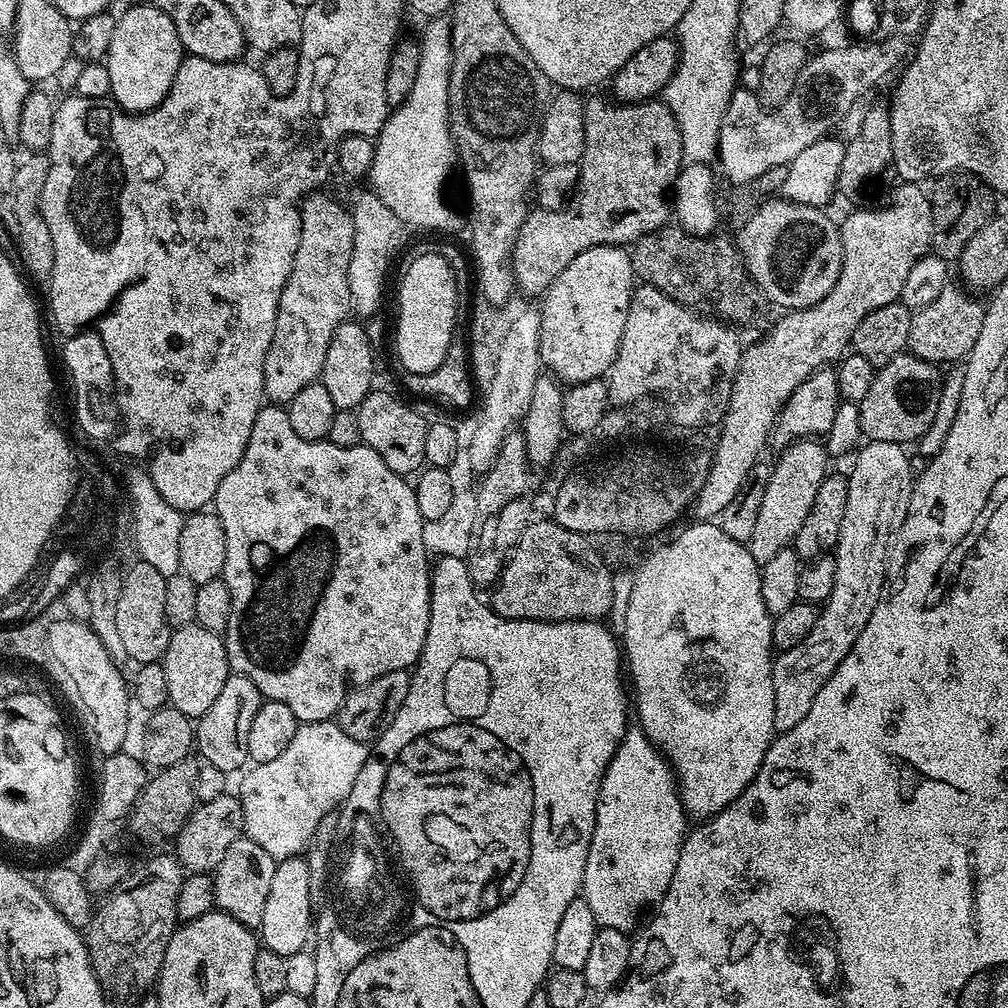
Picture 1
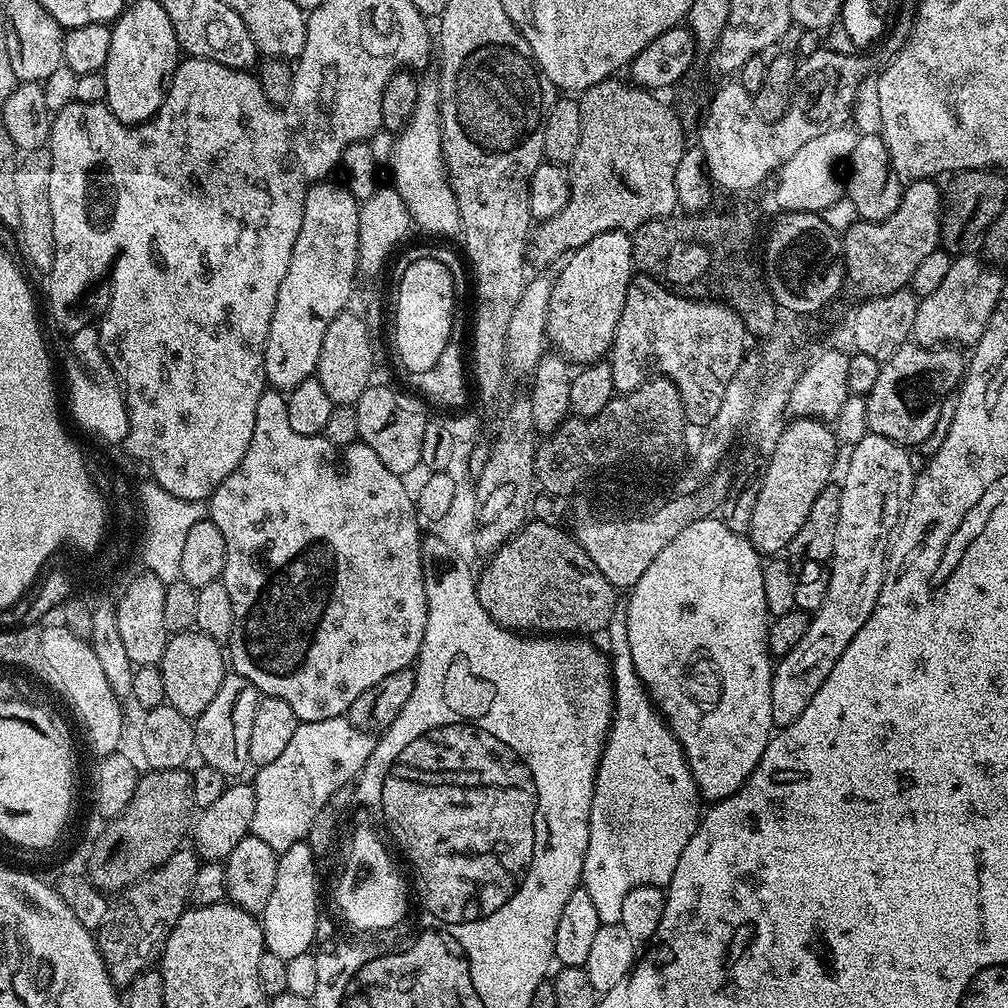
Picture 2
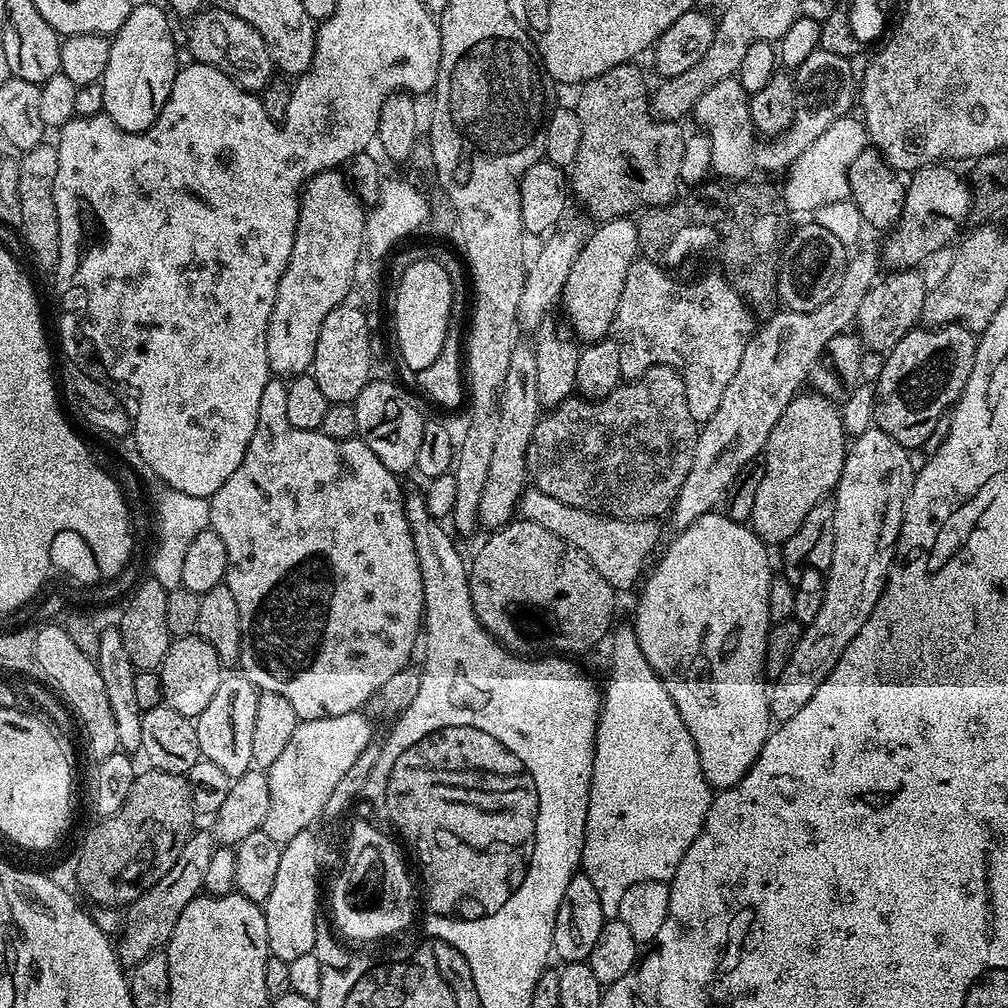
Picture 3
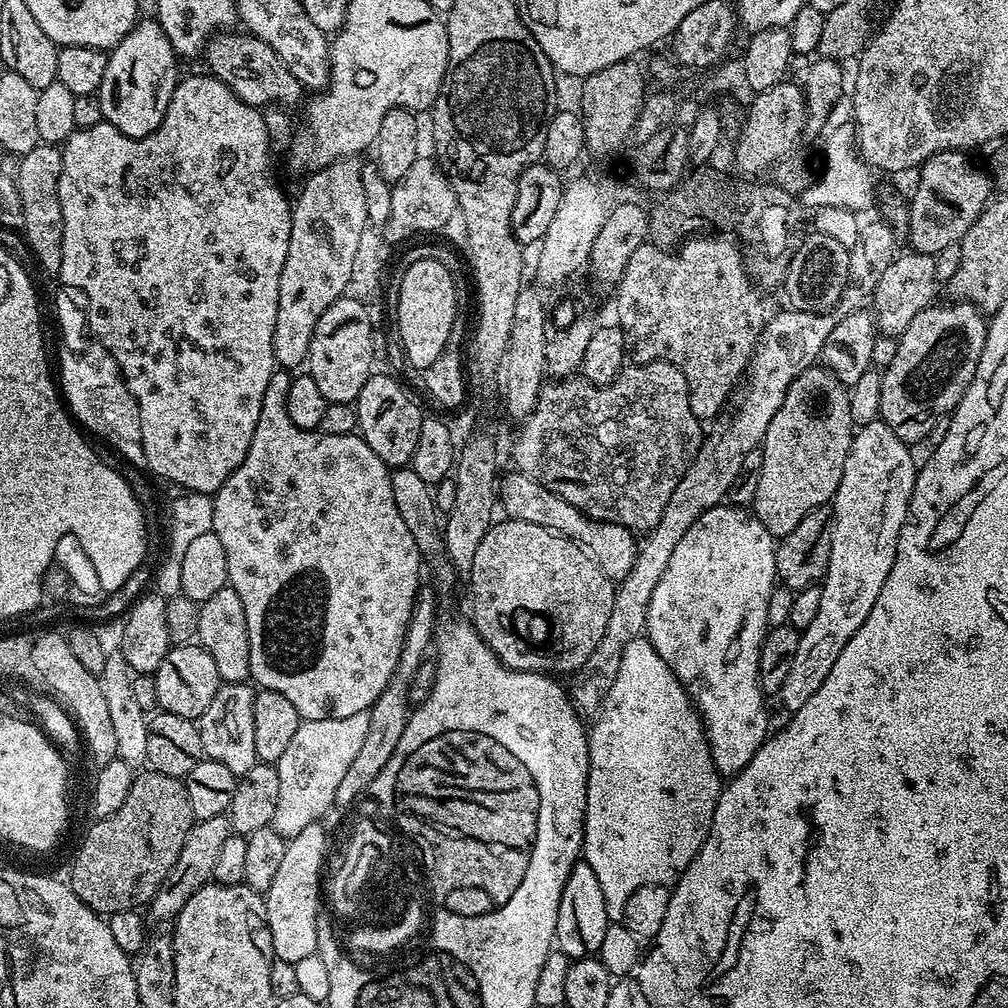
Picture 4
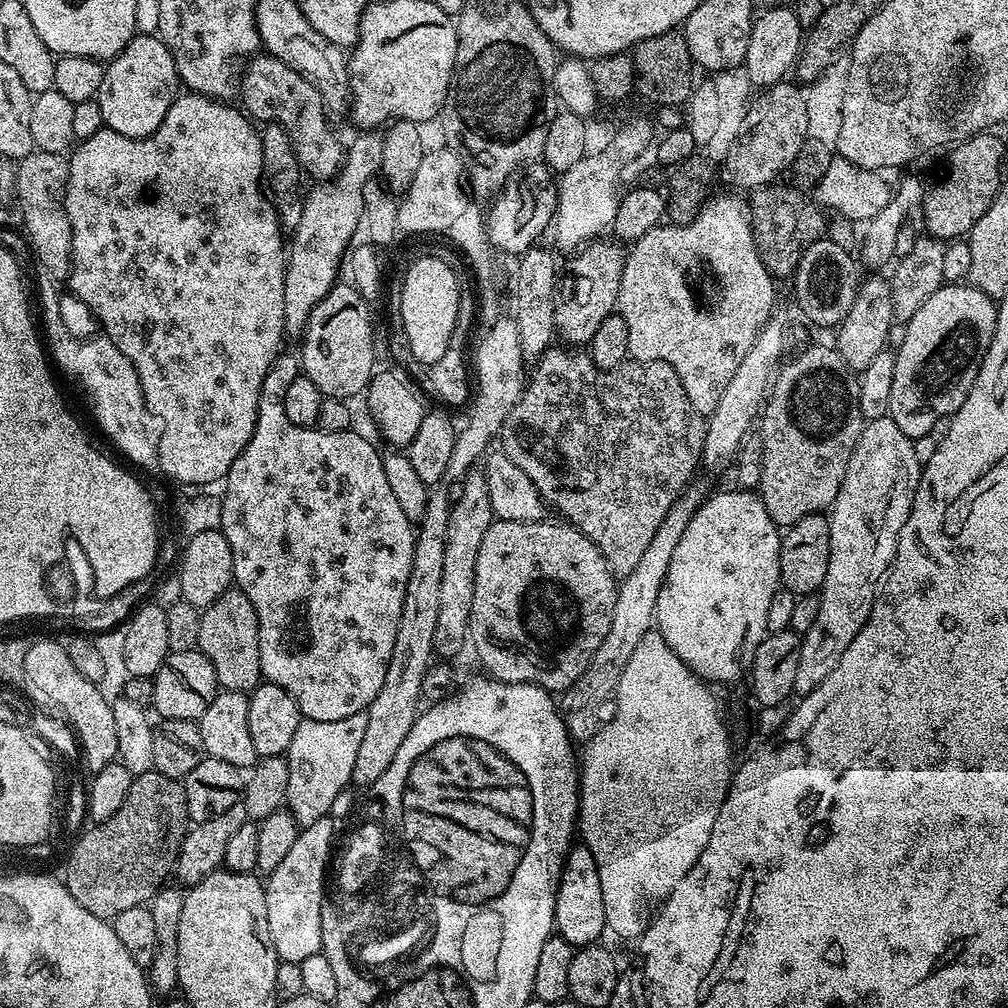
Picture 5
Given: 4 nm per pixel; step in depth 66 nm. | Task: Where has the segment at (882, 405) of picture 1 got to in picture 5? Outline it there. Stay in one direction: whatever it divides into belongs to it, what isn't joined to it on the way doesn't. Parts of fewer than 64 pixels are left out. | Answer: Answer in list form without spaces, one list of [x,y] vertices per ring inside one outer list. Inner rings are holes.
[[[945,282],[941,284],[906,322],[906,338],[902,346],[895,349],[894,382],[890,389],[888,415],[911,440],[929,435],[931,427],[938,418],[953,416],[966,402],[966,394],[978,378],[978,370],[990,350],[990,342],[996,333],[996,314],[998,304],[993,297],[982,290],[973,288],[967,282]]]

